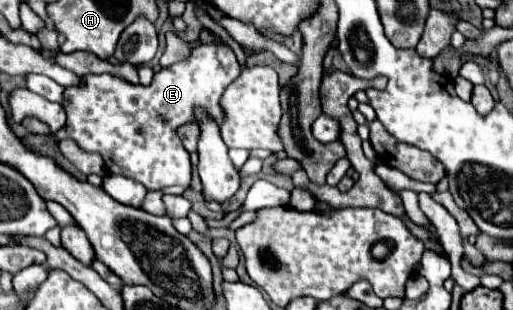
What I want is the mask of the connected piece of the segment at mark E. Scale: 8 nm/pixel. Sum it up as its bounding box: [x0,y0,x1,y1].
[20,45,240,189]

